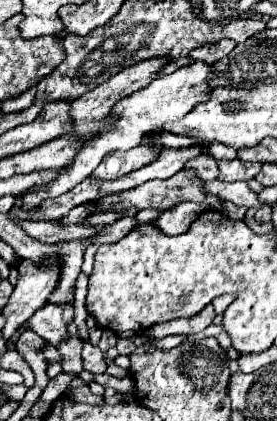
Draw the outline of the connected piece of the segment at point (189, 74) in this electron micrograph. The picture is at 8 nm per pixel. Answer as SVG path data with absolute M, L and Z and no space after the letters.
M194 62L190 66L184 66L184 68L178 68L174 74L168 74L168 76L160 76L156 78L152 84L148 84L146 88L134 92L132 96L120 100L114 110L112 110L112 118L108 118L106 122L108 124L114 124L116 130L114 132L108 132L108 134L100 134L98 138L92 138L92 140L86 140L84 142L84 148L76 154L74 162L62 172L62 176L46 186L38 186L36 192L30 192L30 194L24 194L22 196L22 202L24 202L24 210L32 210L38 206L38 202L46 200L46 198L54 198L54 196L60 196L64 194L66 190L70 190L72 186L76 186L78 182L86 180L92 170L100 164L100 160L108 154L108 152L114 152L114 150L130 150L134 146L138 146L142 142L142 138L146 134L152 134L154 130L160 130L166 122L174 122L174 120L180 120L182 116L186 116L194 106L206 102L206 98L210 98L210 82L212 78L212 66L206 64L206 62Z

